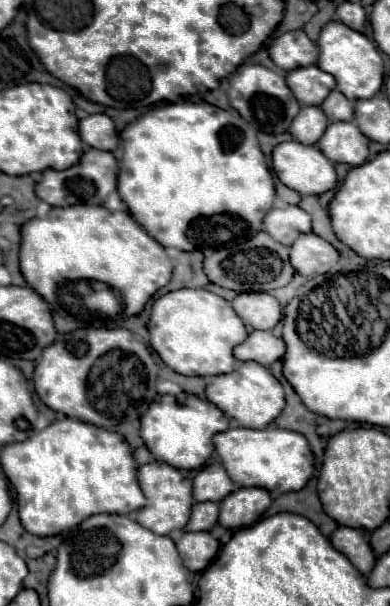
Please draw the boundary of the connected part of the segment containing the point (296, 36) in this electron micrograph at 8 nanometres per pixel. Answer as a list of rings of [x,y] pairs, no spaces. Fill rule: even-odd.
[[[293,30],[273,40],[273,44],[269,46],[269,56],[279,68],[289,72],[301,66],[315,64],[319,50],[303,30]]]

